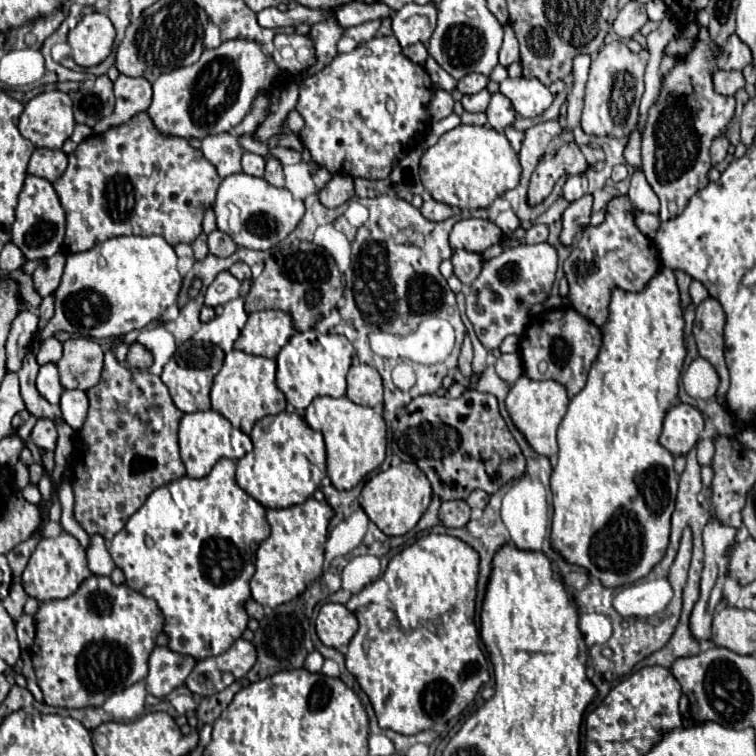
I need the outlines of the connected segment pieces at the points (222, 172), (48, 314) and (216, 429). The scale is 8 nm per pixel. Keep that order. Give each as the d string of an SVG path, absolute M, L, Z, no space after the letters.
M231 133L207 137L201 143L201 151L211 161L221 179L233 173L241 173L241 151L239 143Z
M49 295L49 297L43 297L43 301L41 301L39 309L41 309L41 315L39 315L39 319L41 319L41 325L39 325L39 327L43 327L45 319L51 319L51 317L53 317L53 295Z
M209 409L201 413L183 415L179 425L179 447L181 447L181 459L187 467L187 475L199 479L205 477L219 459L229 457L238 460L253 449L253 444L249 435L233 427L221 413Z

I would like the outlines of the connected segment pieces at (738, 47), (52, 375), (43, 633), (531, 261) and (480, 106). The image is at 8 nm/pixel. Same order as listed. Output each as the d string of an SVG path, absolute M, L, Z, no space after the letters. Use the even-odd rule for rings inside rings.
M733 33L727 43L721 47L721 55L717 57L717 69L743 69L751 63L749 47Z
M53 363L39 367L39 373L37 373L37 391L49 403L59 403L63 387L59 383L59 373L57 373L57 367Z
M91 575L79 589L61 601L45 601L35 613L35 643L29 649L37 683L43 691L43 701L53 707L95 707L105 703L109 695L131 687L147 677L147 659L155 649L155 637L163 631L163 615L155 601L129 589L127 585L113 585L109 577Z
M549 243L517 245L483 263L483 271L475 279L465 299L467 317L485 349L497 349L507 335L521 335L529 323L529 311L537 303L545 303L557 271L557 251Z
M483 89L475 95L465 95L461 99L461 103L463 103L465 111L469 111L469 113L485 113L487 105L489 105L489 99L491 99L491 95L487 93L487 89Z

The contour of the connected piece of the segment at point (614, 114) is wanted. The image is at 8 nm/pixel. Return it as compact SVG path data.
M613 41L599 49L595 61L591 61L591 71L585 89L585 107L581 115L581 127L587 135L625 139L637 129L639 99L643 95L643 75L647 65L647 51L639 55L631 53L623 41Z

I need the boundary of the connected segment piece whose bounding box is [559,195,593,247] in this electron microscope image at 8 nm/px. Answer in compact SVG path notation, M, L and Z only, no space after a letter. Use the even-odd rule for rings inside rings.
M585 195L585 197L573 201L565 209L565 213L563 213L563 229L561 229L561 235L559 235L559 241L561 241L563 247L571 247L577 233L581 233L585 227L589 227L591 203L593 203L593 197Z

